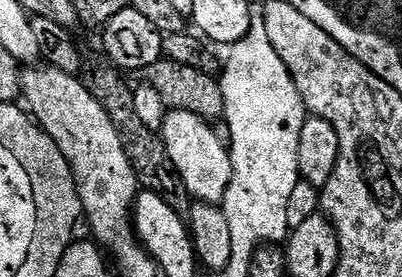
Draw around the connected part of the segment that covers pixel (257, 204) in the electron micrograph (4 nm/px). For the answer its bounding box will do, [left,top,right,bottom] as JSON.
[219,20,307,255]

